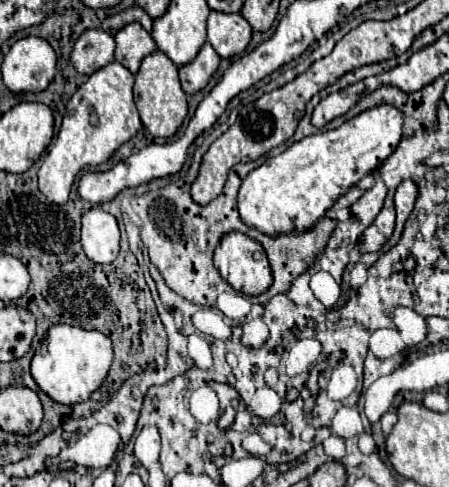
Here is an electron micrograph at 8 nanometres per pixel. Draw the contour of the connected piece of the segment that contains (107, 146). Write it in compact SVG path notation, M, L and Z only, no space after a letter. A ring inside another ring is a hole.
M112 62L96 70L68 100L58 136L48 148L48 154L38 170L38 188L42 190L48 202L54 202L58 206L66 204L74 178L86 166L98 166L106 162L122 144L126 144L142 128L132 96L132 86L134 74L130 74L122 64Z

